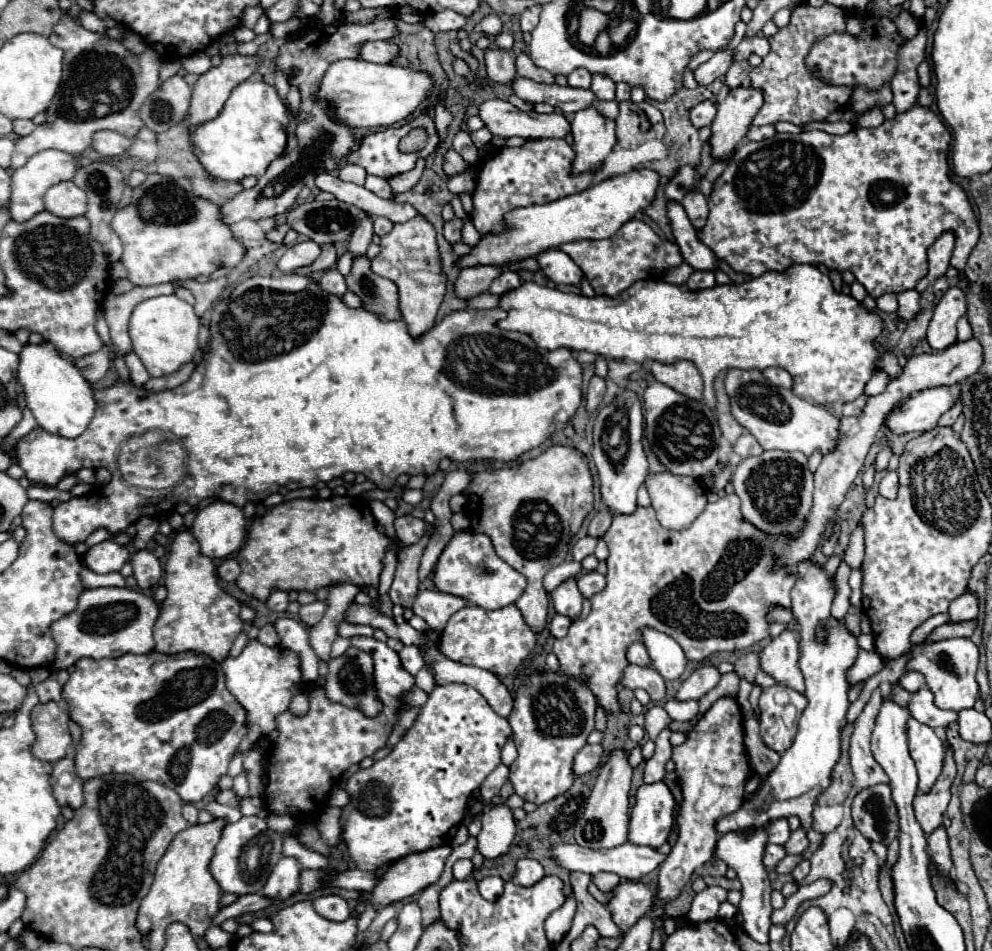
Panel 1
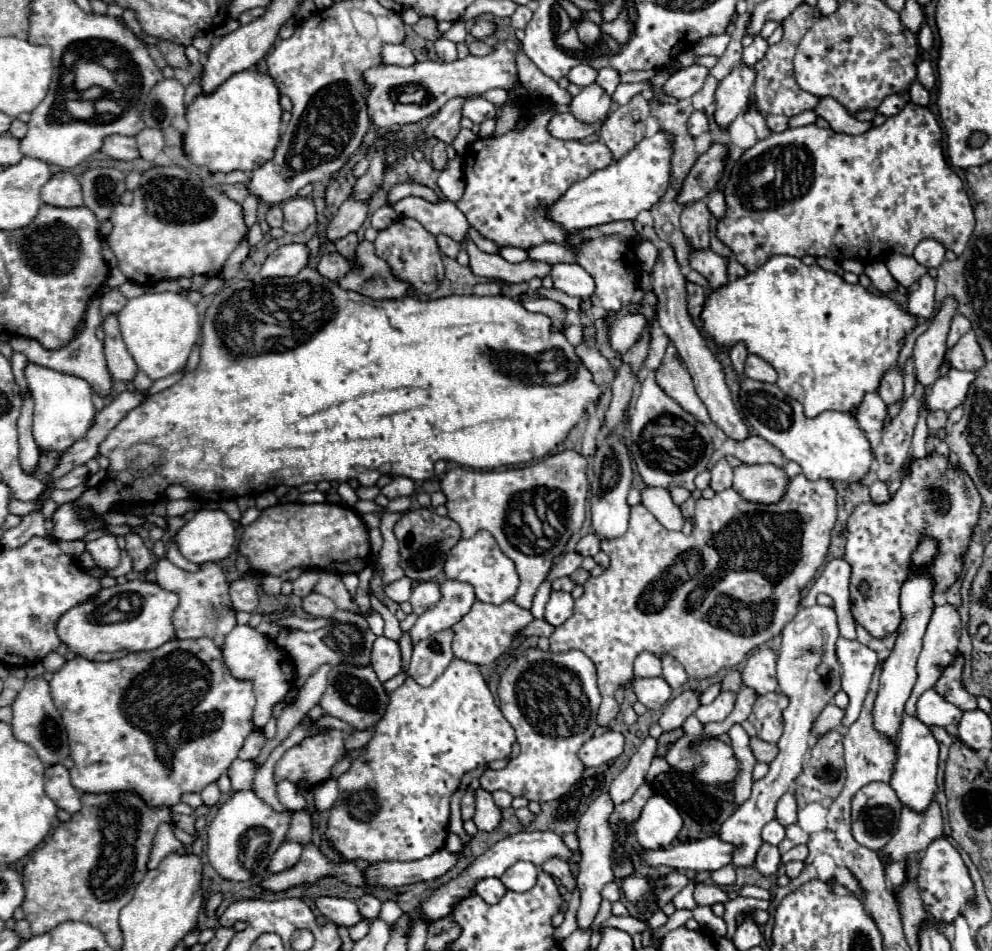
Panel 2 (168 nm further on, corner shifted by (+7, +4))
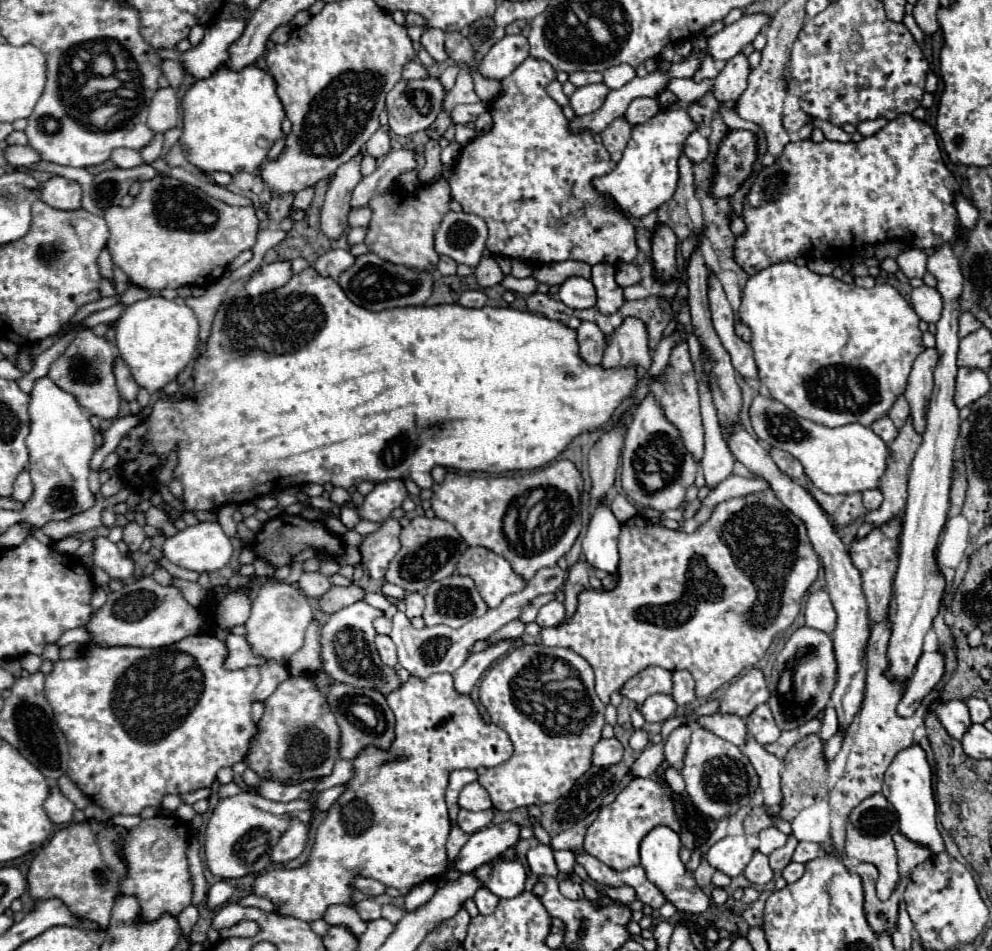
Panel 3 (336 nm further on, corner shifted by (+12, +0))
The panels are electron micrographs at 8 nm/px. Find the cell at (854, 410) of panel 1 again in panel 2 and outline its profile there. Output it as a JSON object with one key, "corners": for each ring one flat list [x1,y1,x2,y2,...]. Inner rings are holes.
{"corners":[[867,394,863,398,863,404,859,406,859,412,855,412,853,416,865,430,871,446,875,447,881,437,883,422,887,418,887,406,883,404,883,400,877,394]]}

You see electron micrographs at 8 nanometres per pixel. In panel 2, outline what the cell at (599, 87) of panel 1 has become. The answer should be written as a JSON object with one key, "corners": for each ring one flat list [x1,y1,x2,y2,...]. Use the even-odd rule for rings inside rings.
{"corners":[[601,68,599,70,599,76,597,76,597,84,599,86,603,86,603,90,607,92,607,94,613,94,615,92,615,88,619,86,619,72,617,70,613,70,613,68]]}

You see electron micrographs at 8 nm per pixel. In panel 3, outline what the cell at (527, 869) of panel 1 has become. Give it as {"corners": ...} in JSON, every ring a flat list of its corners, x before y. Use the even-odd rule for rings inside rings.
{"corners":[[494,860,476,868,476,876,498,898,514,898,524,892,526,868,518,860]]}

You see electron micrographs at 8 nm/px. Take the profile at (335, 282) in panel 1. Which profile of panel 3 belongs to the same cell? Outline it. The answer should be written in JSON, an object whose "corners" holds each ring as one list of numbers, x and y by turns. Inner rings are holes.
{"corners":[[330,250,326,254,322,254,312,266,320,276,330,276,330,278,338,278,346,268,350,268,354,264,354,256,348,250]]}

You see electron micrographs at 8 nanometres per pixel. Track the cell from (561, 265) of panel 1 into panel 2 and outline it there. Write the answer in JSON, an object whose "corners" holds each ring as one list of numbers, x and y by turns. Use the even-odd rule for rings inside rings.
{"corners":[[555,264,551,278,557,290,579,300,585,300,595,292,595,280,579,264]]}

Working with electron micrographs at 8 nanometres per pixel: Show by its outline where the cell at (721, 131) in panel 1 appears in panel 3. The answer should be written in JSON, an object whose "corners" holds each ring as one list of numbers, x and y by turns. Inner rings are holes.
{"corners":[[742,52,736,54,734,58,730,58,726,62,724,70,718,74,716,84,712,88,712,94,716,96,716,100,722,104,738,102,738,98,746,90,748,74,750,74,750,64]]}

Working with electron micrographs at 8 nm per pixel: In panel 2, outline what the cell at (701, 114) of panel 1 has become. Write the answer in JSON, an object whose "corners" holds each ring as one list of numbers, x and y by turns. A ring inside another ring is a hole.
{"corners":[[693,112,691,114,691,120,689,120,689,134,695,138,695,136,701,136,709,132,709,120,703,112]]}

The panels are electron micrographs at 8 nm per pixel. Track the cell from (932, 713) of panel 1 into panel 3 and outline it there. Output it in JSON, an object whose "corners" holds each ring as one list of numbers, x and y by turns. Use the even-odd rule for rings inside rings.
{"corners":[[962,700,934,702,930,706,930,712,934,712,938,716,938,720,946,728,946,732,956,740,960,740,962,734,966,732,966,728,972,724,968,708,966,708,966,704]]}

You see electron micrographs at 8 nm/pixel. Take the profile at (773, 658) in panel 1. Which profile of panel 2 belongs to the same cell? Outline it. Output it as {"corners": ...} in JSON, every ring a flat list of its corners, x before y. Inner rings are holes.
{"corners":[[761,648,757,650,745,664,741,672,743,686,755,690,757,696,763,696,767,692,777,690,777,680,775,680,775,652,771,648]]}

